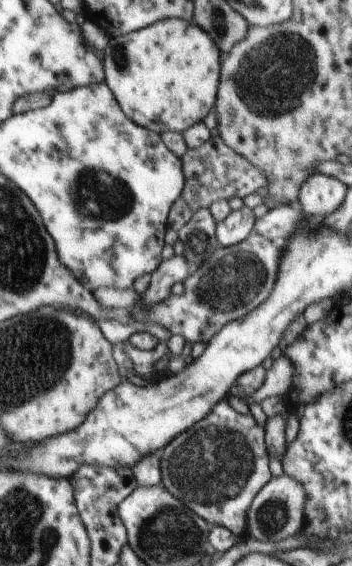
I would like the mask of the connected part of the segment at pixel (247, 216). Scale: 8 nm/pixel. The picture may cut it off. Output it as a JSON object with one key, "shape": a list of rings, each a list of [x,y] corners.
{"shape":[[[248,206],[232,210],[226,219],[217,222],[215,234],[219,245],[227,248],[244,241],[255,229],[255,220],[253,210]]]}

